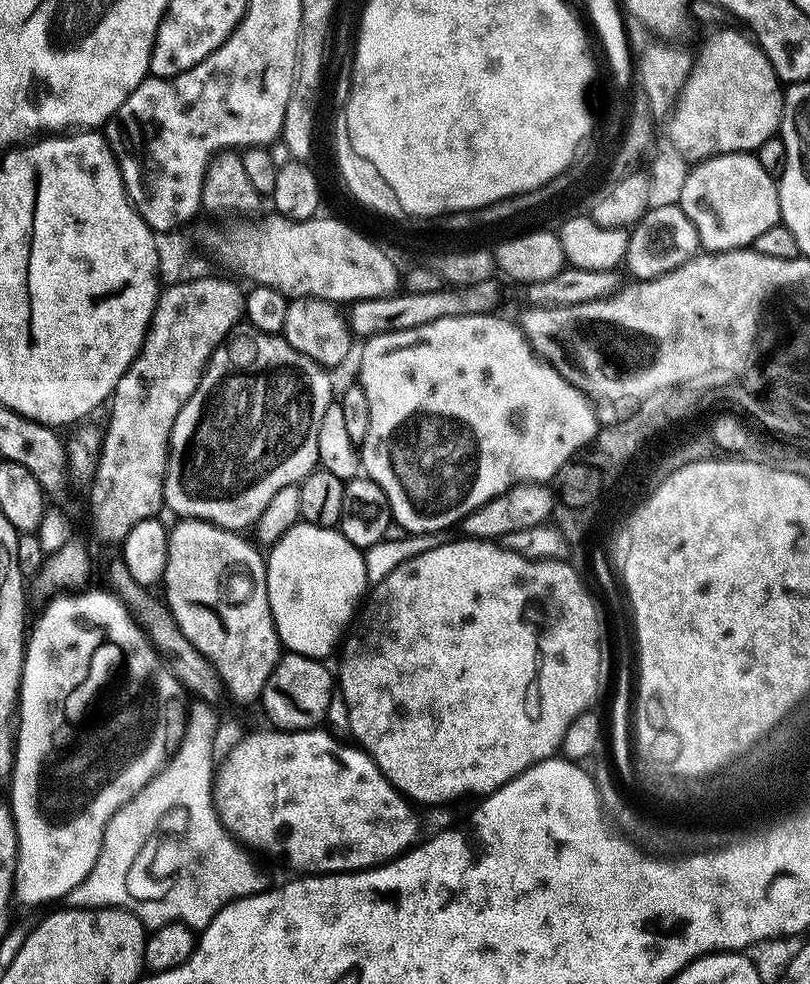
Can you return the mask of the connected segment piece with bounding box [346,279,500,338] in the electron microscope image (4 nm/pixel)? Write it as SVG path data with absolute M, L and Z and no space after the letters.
M491 279L465 288L445 286L434 294L414 294L400 290L391 296L358 300L347 309L346 319L353 337L367 338L398 330L414 330L414 326L426 326L430 322L438 322L438 318L483 316L491 313L495 309L492 307L500 300L500 288L496 283L495 279Z

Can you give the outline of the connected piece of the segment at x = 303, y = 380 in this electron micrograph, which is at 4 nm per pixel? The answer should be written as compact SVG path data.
M255 330L240 331L233 331L227 340L216 347L198 382L198 390L190 394L186 406L182 406L182 410L178 410L178 418L174 418L174 426L168 443L168 465L164 475L164 508L172 511L173 517L176 518L205 520L219 528L243 533L248 530L244 528L250 527L251 524L252 527L259 525L266 506L270 506L270 498L274 498L278 490L286 490L286 486L299 484L310 473L317 471L319 424L327 408L334 404L334 396L332 398L332 380L324 373L327 371L310 358L306 358L306 354L298 354L298 350L294 350L294 346L290 346L290 342L286 342L283 335Z

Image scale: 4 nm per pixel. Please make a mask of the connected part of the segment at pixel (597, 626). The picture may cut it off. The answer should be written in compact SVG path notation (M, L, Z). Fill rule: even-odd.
M459 539L436 544L417 556L409 555L402 564L396 564L363 601L338 652L338 692L344 695L351 739L372 757L381 774L417 805L448 804L459 796L483 798L497 792L516 777L516 738L530 738L530 730L546 730L546 722L574 722L574 718L589 711L600 696L604 624L600 621L600 608L595 598L588 593L583 578L571 568L571 563L568 560L531 560L522 554L514 554L503 543L491 540Z

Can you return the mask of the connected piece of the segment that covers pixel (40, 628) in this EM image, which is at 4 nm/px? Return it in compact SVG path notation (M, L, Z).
M85 587L83 590L72 590L67 594L56 594L40 613L35 613L30 624L30 631L24 645L24 665L22 666L22 682L20 683L20 706L16 726L16 761L12 767L10 783L12 783L12 819L16 822L16 883L14 900L17 905L25 904L28 908L36 908L39 904L52 904L63 901L76 887L84 881L86 874L94 870L94 862L98 862L98 854L102 850L102 838L106 834L106 826L110 818L146 782L153 780L160 773L169 756L175 752L184 737L186 723L186 689L173 672L171 665L164 659L159 647L150 639L139 620L129 612L120 597L111 590L103 592L100 588Z

